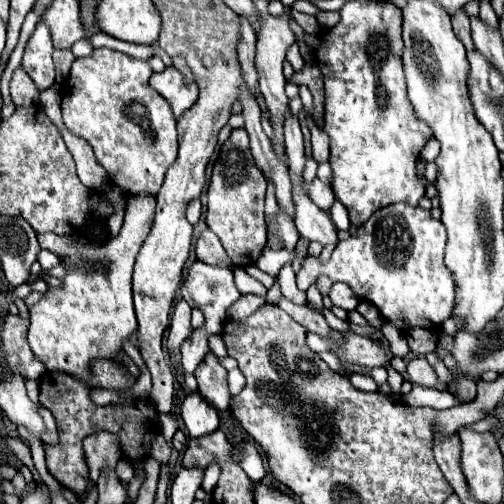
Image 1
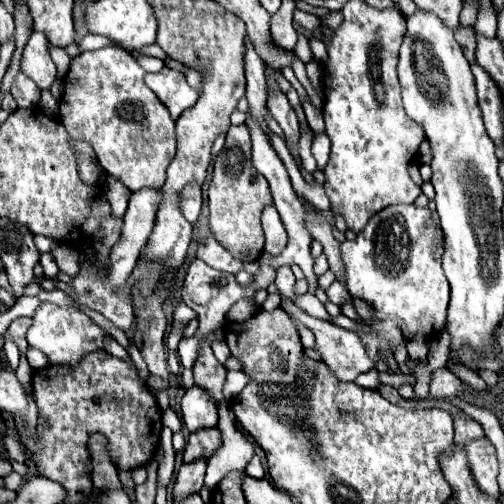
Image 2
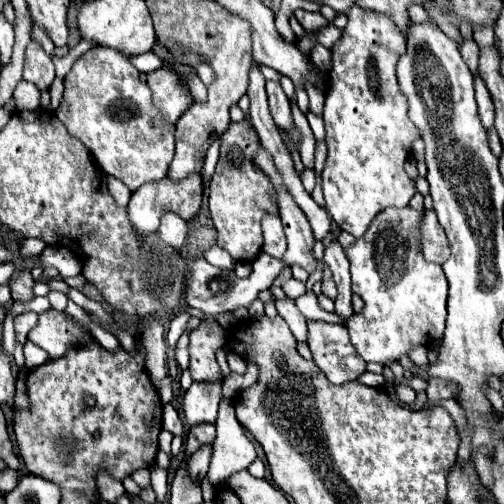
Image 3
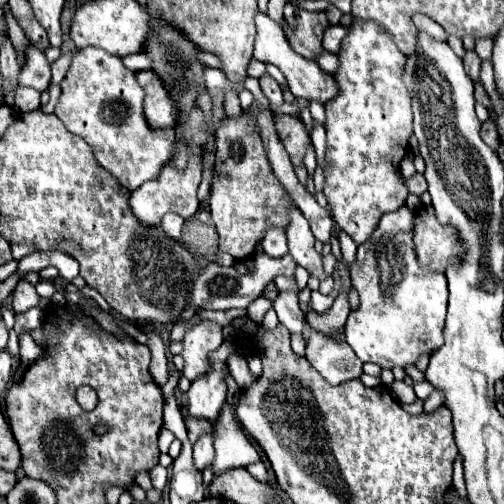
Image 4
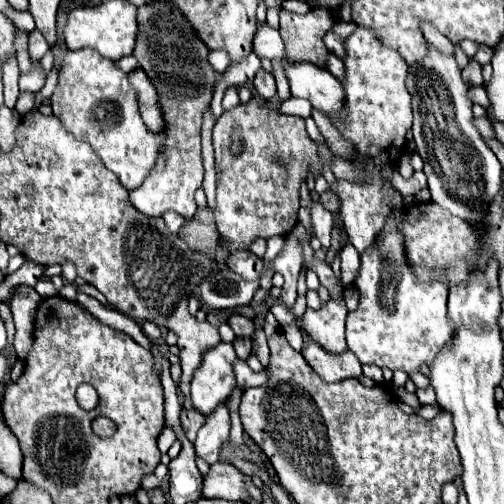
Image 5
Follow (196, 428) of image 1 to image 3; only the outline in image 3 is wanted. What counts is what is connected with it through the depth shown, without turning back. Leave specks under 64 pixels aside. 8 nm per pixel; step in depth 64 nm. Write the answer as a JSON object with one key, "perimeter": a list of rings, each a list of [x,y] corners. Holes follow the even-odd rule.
{"perimeter":[[[194,382],[184,394],[184,414],[188,424],[214,424],[222,400],[220,382]]]}

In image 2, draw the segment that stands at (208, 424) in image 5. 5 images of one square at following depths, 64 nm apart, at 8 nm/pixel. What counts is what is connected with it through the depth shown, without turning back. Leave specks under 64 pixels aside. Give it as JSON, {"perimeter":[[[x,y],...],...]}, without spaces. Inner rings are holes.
{"perimeter":[[[198,458],[190,464],[182,464],[174,482],[174,498],[182,500],[192,492],[198,492],[204,486],[204,472],[206,472],[206,460]]]}

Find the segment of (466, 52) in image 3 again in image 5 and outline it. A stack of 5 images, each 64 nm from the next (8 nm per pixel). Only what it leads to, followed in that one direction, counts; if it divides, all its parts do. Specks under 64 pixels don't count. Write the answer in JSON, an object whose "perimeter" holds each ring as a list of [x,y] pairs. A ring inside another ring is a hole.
{"perimeter":[[[474,60],[468,62],[468,66],[462,70],[462,78],[468,86],[484,86],[484,80],[482,80],[482,68],[480,64],[476,64]]]}

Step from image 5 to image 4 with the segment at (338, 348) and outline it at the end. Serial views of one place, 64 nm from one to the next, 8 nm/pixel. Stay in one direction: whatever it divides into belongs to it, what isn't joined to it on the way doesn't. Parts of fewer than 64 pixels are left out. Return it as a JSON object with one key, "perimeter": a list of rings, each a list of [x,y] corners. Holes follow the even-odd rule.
{"perimeter":[[[340,262],[340,274],[342,274],[342,290],[338,294],[338,298],[334,300],[334,304],[330,306],[330,310],[318,314],[318,312],[308,312],[306,314],[306,322],[310,324],[312,330],[320,332],[320,334],[334,334],[332,338],[338,340],[340,332],[344,330],[346,318],[350,314],[350,306],[348,306],[348,298],[346,292],[350,288],[350,274],[344,266],[344,262]]]}

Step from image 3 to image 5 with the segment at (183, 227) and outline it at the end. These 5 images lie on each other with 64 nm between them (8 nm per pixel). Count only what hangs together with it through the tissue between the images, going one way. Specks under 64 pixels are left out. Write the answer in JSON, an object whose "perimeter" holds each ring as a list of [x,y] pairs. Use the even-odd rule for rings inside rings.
{"perimeter":[[[168,210],[168,212],[164,212],[162,214],[162,218],[166,220],[166,224],[168,224],[168,228],[174,232],[174,234],[178,234],[178,230],[180,230],[180,226],[184,224],[184,218],[180,216],[180,214],[176,214],[174,210]]]}

